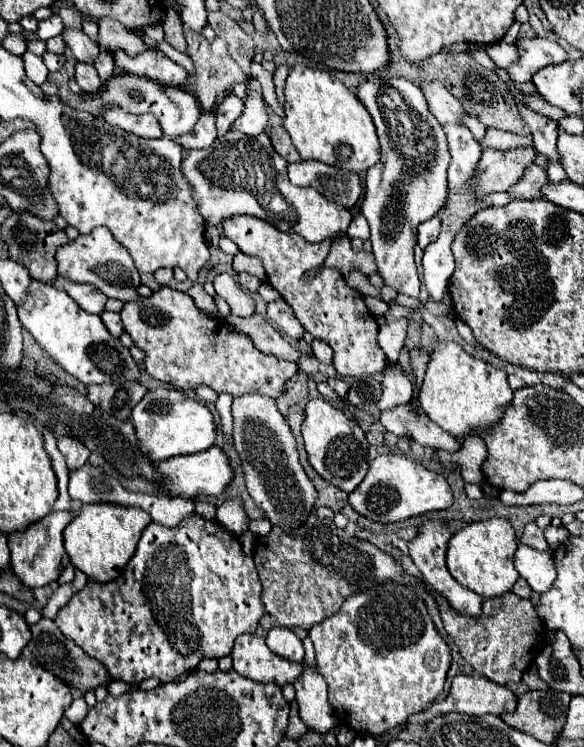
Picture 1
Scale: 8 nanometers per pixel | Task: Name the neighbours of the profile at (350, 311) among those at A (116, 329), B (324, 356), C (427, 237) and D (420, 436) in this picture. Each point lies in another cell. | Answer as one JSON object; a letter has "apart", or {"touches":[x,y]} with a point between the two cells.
{"A":"apart","B":{"touches":[328,346]},"C":"apart","D":"apart"}

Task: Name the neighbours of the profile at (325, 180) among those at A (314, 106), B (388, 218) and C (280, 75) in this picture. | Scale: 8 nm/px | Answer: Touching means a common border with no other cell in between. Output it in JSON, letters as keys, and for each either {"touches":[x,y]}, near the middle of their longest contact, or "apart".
{"A":{"touches":[332,165]},"B":{"touches":[363,190]},"C":"apart"}

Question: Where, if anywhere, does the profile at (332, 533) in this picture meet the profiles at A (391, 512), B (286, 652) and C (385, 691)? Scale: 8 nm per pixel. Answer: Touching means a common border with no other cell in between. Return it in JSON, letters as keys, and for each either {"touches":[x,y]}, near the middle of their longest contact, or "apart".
{"A":"apart","B":{"touches":[280,626]},"C":{"touches":[362,591]}}

